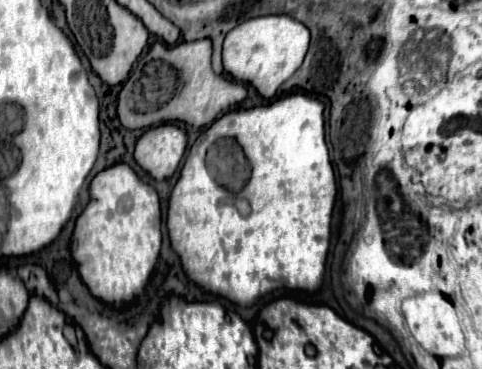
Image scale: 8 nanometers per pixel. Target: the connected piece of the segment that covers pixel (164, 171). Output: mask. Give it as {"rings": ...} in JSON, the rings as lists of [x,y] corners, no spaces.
{"rings":[[[159,125],[141,135],[135,147],[135,161],[145,169],[153,179],[169,179],[187,147],[187,135],[177,125]]]}

